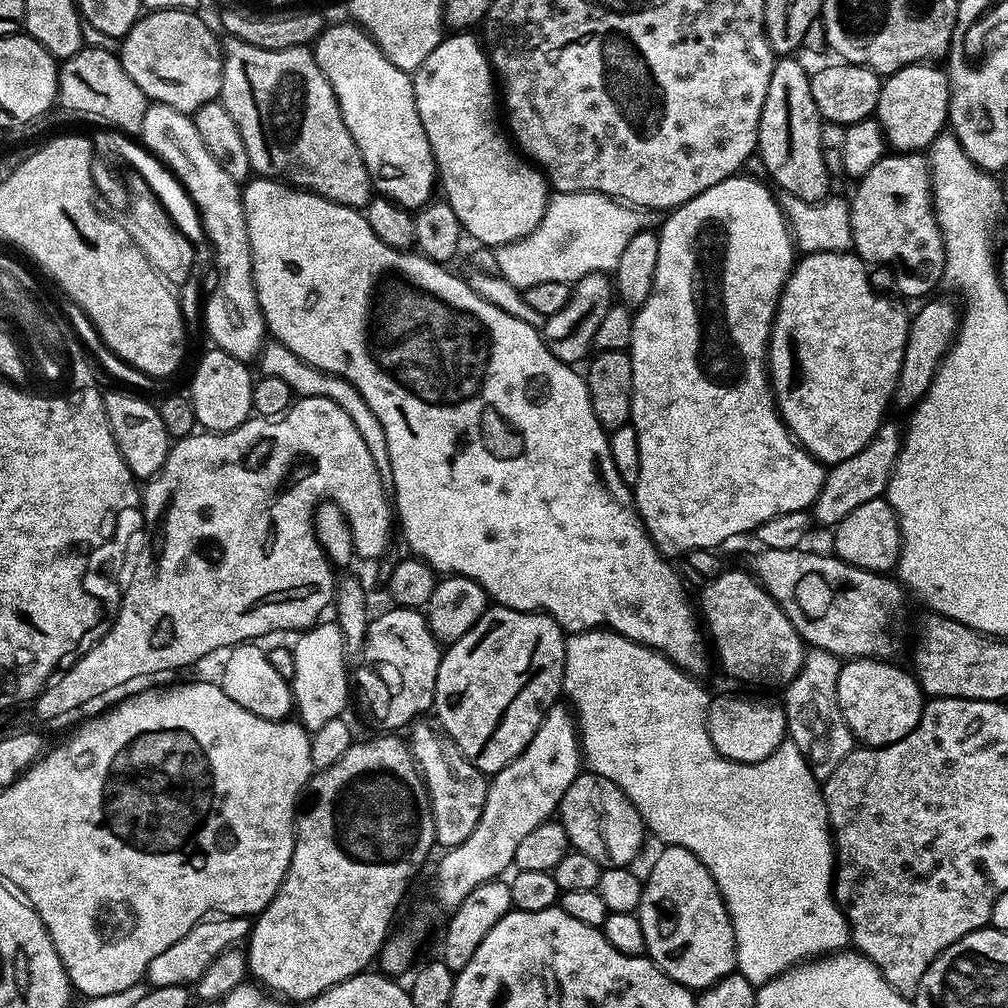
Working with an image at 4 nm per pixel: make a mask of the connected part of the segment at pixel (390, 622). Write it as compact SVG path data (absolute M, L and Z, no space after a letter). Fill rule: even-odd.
M389 607L389 612L384 612L380 617L373 619L368 625L368 632L365 634L365 642L363 651L358 656L360 661L360 669L355 669L354 672L354 692L360 695L360 704L365 708L366 711L372 715L372 720L376 724L381 724L381 729L384 730L400 730L396 728L407 729L409 725L413 723L417 718L423 717L425 714L433 711L436 703L436 679L438 678L438 666L440 665L440 657L442 655L442 645L439 640L436 639L436 635L430 630L428 625L428 617L423 611L415 608L400 608L400 607Z

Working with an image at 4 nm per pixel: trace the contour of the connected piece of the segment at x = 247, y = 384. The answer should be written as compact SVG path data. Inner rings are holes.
M213 347L196 364L196 373L192 376L192 392L190 399L194 406L197 425L209 432L229 432L243 424L253 415L252 388L254 376L248 373L249 365L243 360L235 360L230 354L226 354L221 348Z

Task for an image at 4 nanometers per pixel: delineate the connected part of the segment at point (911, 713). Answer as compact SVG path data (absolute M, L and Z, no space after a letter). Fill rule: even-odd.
M848 658L840 665L837 700L846 726L861 745L884 748L898 742L918 726L926 697L911 671L903 672L896 662L875 658Z

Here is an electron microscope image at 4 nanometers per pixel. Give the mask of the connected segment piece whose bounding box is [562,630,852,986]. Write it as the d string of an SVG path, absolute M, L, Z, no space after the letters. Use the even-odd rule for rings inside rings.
M593 630L577 632L567 637L564 645L564 682L563 695L572 699L574 719L578 725L578 739L583 763L587 771L596 772L602 778L610 778L634 802L638 814L644 819L644 827L661 841L661 845L682 846L690 850L710 870L714 882L724 899L724 905L734 926L736 935L736 967L739 975L745 976L753 986L770 982L775 976L781 976L786 970L803 964L813 958L835 954L849 947L852 931L848 928L848 919L844 911L836 904L834 895L834 869L836 850L832 838L832 827L828 824L828 811L824 801L821 781L816 780L808 765L808 759L800 753L798 746L785 742L764 761L757 764L740 764L730 761L716 752L711 744L710 735L705 724L705 709L710 701L709 694L704 693L699 679L683 672L660 652L648 648L645 644L634 642L625 636L619 636L611 630Z

